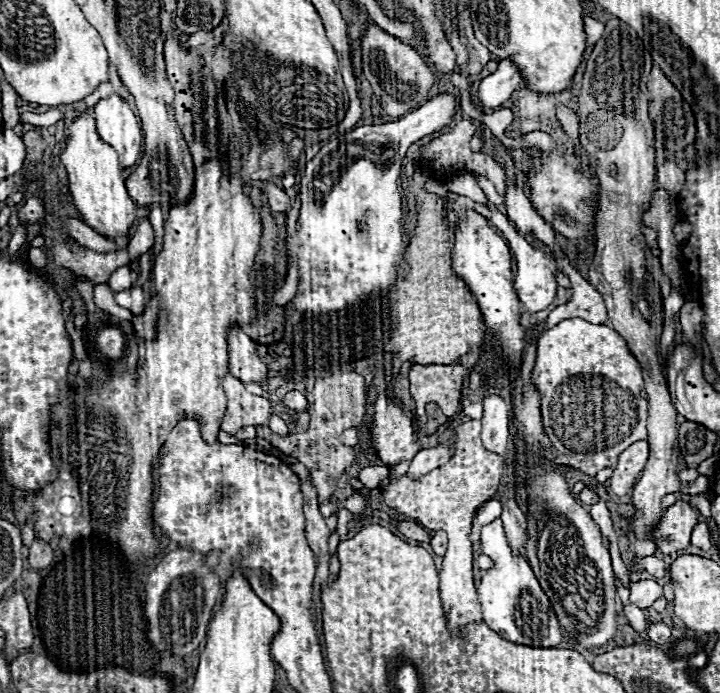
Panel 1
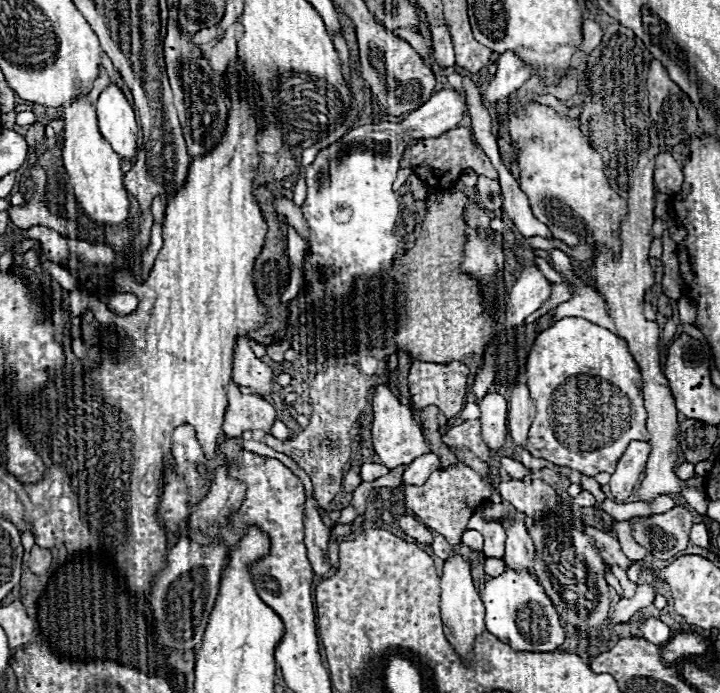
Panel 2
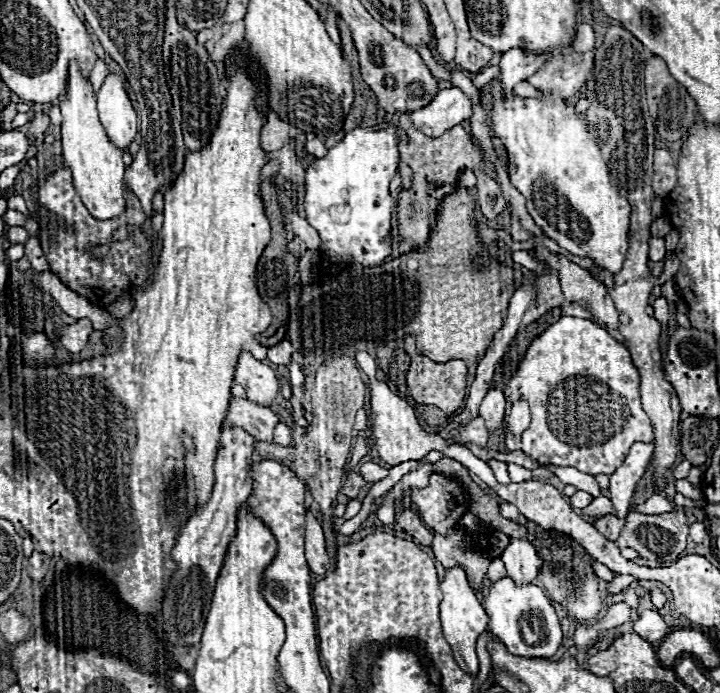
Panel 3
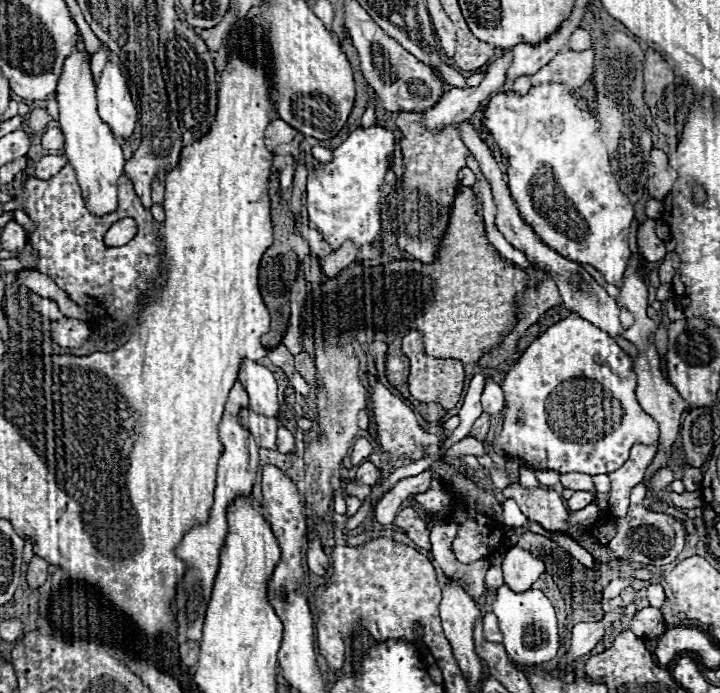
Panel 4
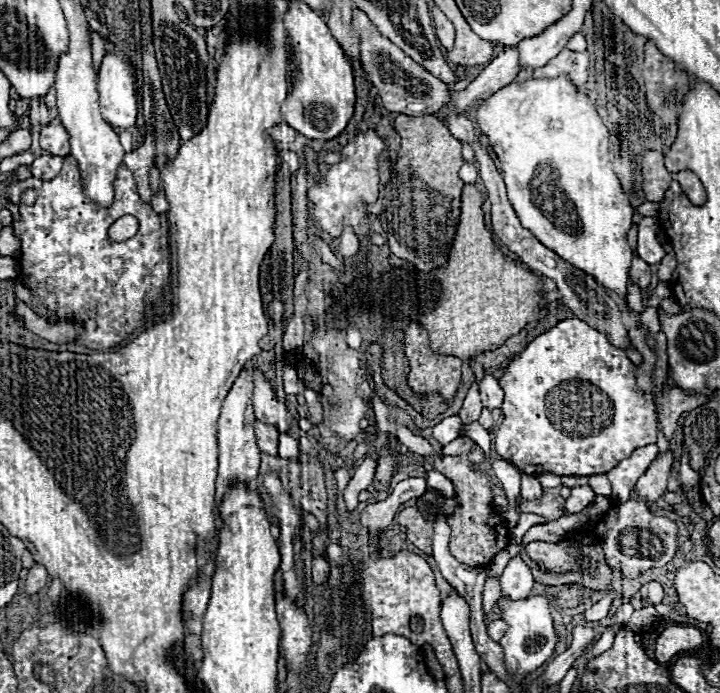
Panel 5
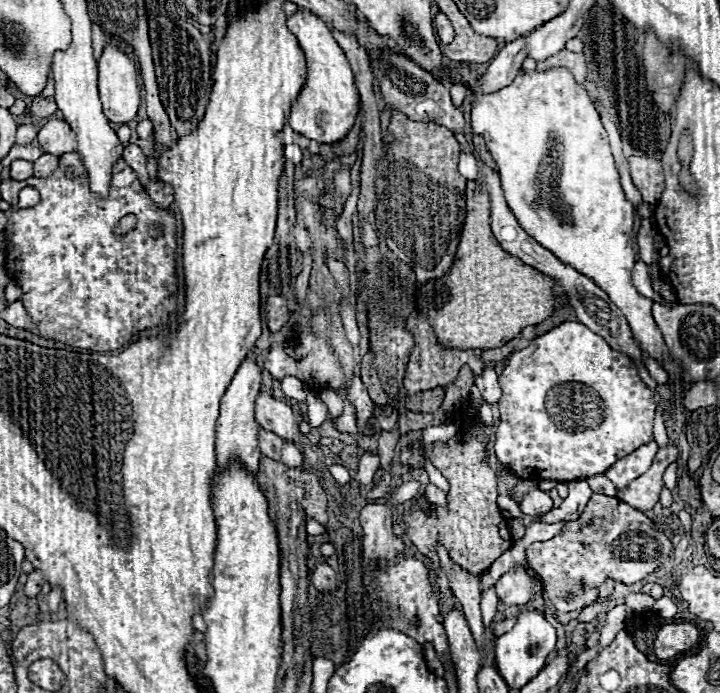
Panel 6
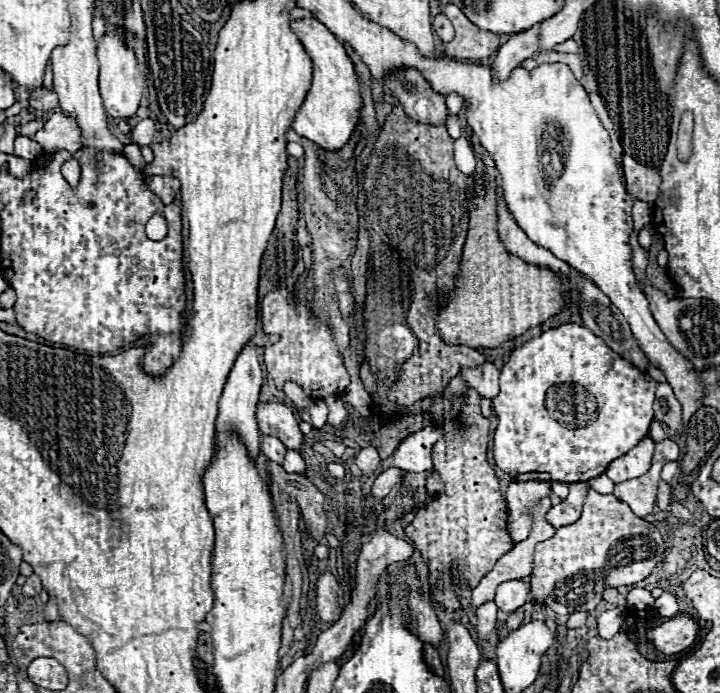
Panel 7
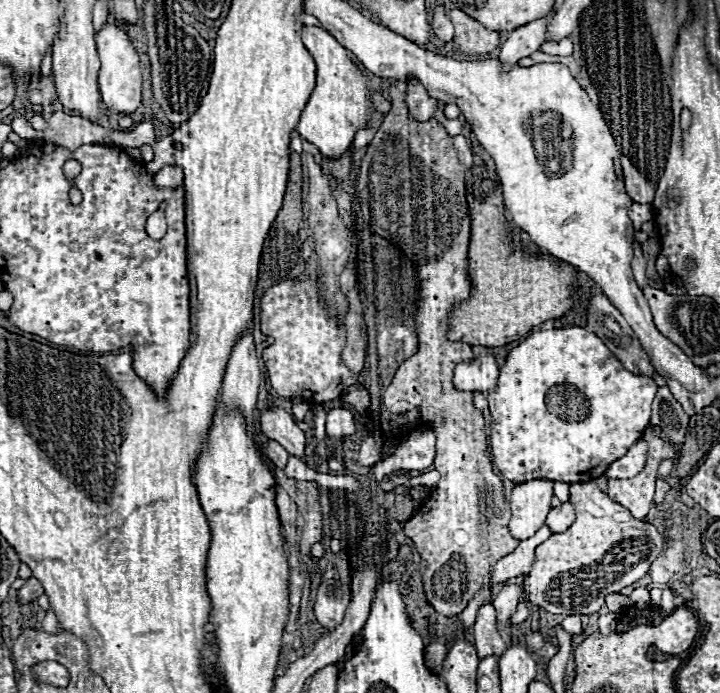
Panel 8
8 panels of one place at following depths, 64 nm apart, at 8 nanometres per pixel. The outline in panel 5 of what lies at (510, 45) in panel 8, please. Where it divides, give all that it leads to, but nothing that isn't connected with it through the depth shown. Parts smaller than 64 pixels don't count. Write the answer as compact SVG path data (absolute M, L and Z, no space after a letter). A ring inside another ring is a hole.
M518 46L504 48L482 72L480 76L468 84L464 92L452 92L452 108L456 112L466 112L476 106L486 96L492 96L506 84L512 84L520 72L520 54Z

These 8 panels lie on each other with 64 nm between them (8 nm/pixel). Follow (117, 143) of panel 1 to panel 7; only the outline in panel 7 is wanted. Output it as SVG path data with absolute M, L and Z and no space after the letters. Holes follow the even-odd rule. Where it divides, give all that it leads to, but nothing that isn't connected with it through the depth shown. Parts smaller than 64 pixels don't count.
M106 32L98 42L98 60L100 60L100 94L104 98L104 108L112 118L128 118L134 116L142 90L144 90L144 74L138 66L134 50L114 32Z

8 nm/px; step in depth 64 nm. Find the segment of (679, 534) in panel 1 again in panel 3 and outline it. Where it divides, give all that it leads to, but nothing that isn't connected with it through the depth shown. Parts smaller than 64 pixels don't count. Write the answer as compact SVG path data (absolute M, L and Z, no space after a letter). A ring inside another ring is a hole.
M630 512L624 520L624 530L620 538L614 542L620 550L634 548L640 558L670 564L678 560L678 554L686 548L688 538L688 518L684 512L668 512L668 514L642 514Z

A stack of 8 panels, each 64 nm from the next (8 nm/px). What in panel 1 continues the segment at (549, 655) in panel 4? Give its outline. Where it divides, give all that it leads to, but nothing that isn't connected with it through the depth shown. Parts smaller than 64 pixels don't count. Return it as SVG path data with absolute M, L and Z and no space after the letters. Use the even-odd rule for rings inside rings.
M496 518L494 522L486 524L481 528L482 552L488 554L494 560L494 568L488 570L478 586L478 596L482 604L482 614L484 622L498 632L504 640L522 644L522 646L532 646L532 648L554 648L562 642L562 632L560 632L560 622L554 616L554 608L540 588L536 576L532 574L532 568L528 566L526 560L516 558L514 552L510 550L502 520Z

